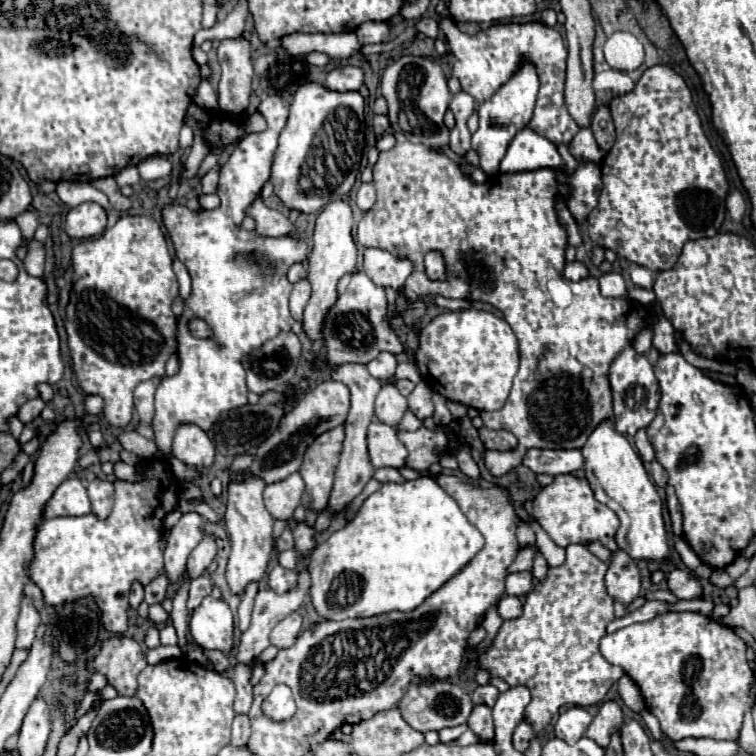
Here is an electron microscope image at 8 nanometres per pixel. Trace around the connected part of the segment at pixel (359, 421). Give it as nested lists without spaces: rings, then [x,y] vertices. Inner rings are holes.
[[[343,364],[333,368],[331,372],[333,380],[343,382],[349,392],[351,392],[351,410],[345,422],[345,442],[343,442],[343,452],[341,452],[341,460],[339,466],[335,470],[335,484],[329,496],[329,504],[327,510],[331,516],[339,514],[361,490],[363,486],[373,478],[373,466],[369,462],[369,454],[367,454],[367,426],[373,420],[373,404],[375,404],[375,396],[381,388],[381,382],[377,378],[373,378],[365,366],[361,364]]]

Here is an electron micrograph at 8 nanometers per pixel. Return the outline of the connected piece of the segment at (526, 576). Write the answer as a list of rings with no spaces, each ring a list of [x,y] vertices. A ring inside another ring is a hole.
[[[517,572],[509,574],[505,580],[505,594],[511,596],[525,596],[533,586],[533,576],[531,572]]]

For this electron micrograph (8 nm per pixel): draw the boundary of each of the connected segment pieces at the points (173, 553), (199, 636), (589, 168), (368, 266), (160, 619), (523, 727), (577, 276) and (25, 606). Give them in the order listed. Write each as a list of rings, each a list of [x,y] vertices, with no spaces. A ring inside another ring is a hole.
[[[185,512],[167,536],[165,572],[169,580],[181,580],[187,556],[201,542],[201,538],[203,538],[203,516],[197,512]]]
[[[203,598],[191,612],[189,620],[191,638],[207,650],[221,650],[229,654],[233,648],[233,614],[223,600]]]
[[[591,162],[581,164],[575,170],[575,174],[571,176],[571,180],[569,180],[569,186],[571,186],[569,210],[575,216],[575,220],[587,218],[587,214],[595,208],[597,198],[599,198],[599,190],[597,190],[599,178],[601,178],[601,170]]]
[[[381,248],[365,250],[363,272],[381,288],[391,286],[393,290],[401,290],[411,270],[413,270],[413,264],[407,258],[393,256],[391,252]]]
[[[153,604],[153,606],[149,606],[149,620],[151,620],[153,624],[157,624],[157,626],[161,626],[161,624],[167,622],[167,612],[163,610],[161,604]]]
[[[521,722],[521,724],[515,728],[515,732],[513,732],[513,746],[515,746],[515,750],[525,752],[525,750],[529,748],[531,738],[533,738],[533,726],[527,724],[527,722]]]
[[[575,260],[575,262],[569,262],[569,264],[565,266],[563,276],[565,276],[567,280],[571,280],[571,282],[577,282],[577,280],[583,280],[583,278],[587,276],[587,268],[585,268],[583,262]]]
[[[23,596],[21,612],[19,612],[19,620],[17,620],[17,648],[31,648],[39,622],[41,622],[41,618],[39,618],[39,612],[33,606],[31,598]]]

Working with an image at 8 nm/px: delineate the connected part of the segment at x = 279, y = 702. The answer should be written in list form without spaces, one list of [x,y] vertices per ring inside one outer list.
[[[279,684],[273,688],[273,692],[263,700],[261,704],[263,714],[273,722],[285,722],[295,714],[295,702],[289,686]]]

